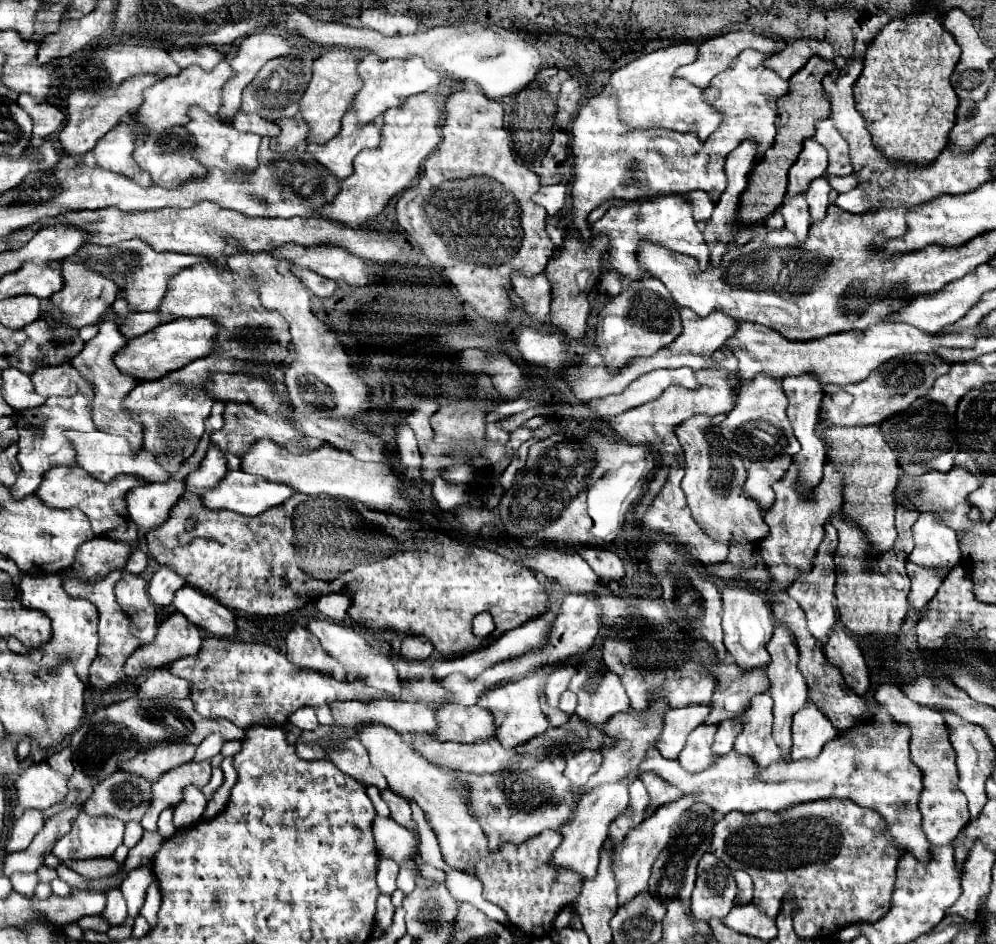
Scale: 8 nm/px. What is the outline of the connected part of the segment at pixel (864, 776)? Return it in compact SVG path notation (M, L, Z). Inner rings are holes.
M876 703L874 715L868 719L868 723L852 727L834 741L826 743L816 759L778 761L778 765L774 763L770 769L758 775L750 757L730 751L728 755L716 757L716 763L710 769L692 775L686 773L678 761L664 759L658 749L650 749L642 761L642 771L654 771L672 785L680 787L684 793L700 793L704 803L720 815L730 811L754 813L760 809L782 811L794 803L808 803L828 797L850 799L856 805L868 807L882 815L886 835L892 837L898 847L912 851L912 855L920 861L928 861L930 843L922 833L922 817L918 811L922 773L908 757L908 741L910 729L904 723L894 721L882 703Z

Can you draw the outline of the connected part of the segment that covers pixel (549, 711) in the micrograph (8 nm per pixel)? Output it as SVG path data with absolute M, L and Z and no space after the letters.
M542 695L542 711L544 711L544 715L548 717L550 725L564 725L564 723L570 719L570 715L562 713L560 709L552 709L552 707L548 707L546 701L544 701L544 695Z

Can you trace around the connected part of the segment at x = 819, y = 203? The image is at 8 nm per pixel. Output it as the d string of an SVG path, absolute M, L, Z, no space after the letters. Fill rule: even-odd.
M826 175L816 177L814 181L810 181L810 187L806 191L806 201L810 205L810 217L812 221L822 219L826 209L828 209L828 193L830 193L830 183L826 179Z

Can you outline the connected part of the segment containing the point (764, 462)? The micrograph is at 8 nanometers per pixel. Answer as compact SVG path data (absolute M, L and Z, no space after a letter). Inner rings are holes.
M790 455L774 457L774 459L754 459L750 461L748 475L744 481L746 493L758 501L762 509L772 507L774 503L774 489L772 485L786 473L788 463L792 462Z

